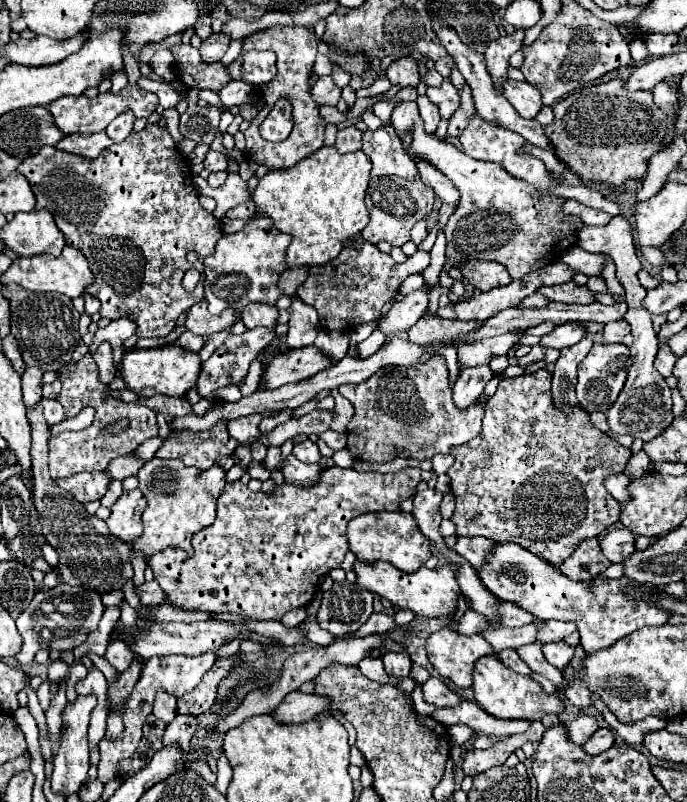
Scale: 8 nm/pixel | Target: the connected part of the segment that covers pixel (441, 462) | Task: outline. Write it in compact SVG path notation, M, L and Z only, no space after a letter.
M450 453L448 455L436 455L436 457L432 457L432 465L434 465L434 473L446 473L450 467L452 467L452 463L454 463L454 459L450 457Z

